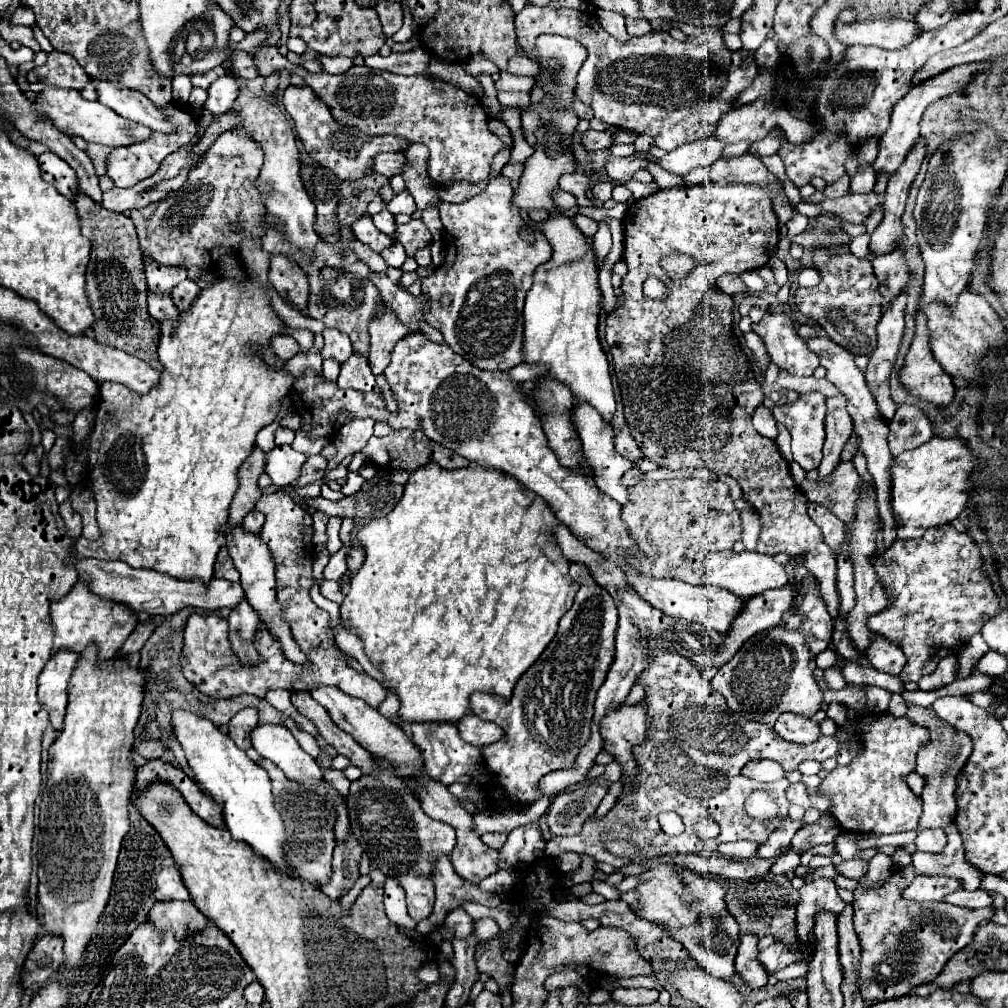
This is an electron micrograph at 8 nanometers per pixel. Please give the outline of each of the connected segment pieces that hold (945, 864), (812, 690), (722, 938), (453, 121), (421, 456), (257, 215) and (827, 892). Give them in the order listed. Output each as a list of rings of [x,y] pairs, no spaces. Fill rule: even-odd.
[[[944,850],[942,854],[914,852],[912,864],[922,874],[948,874],[964,882],[966,890],[978,890],[980,878],[984,876],[970,862],[964,860],[964,850]]]
[[[806,576],[802,582],[802,590],[798,596],[798,614],[802,614],[806,620],[802,620],[800,630],[786,630],[784,624],[778,624],[772,630],[764,630],[756,634],[754,638],[748,638],[744,646],[732,656],[728,664],[724,664],[718,674],[712,680],[712,688],[720,692],[726,698],[726,704],[730,710],[740,712],[748,720],[756,720],[768,726],[774,726],[776,718],[784,712],[800,714],[806,718],[812,718],[822,708],[822,690],[814,680],[814,668],[816,668],[816,656],[826,650],[832,642],[832,616],[828,616],[826,604],[822,598],[818,598],[818,582],[812,580],[812,576]]]
[[[654,864],[652,870],[642,874],[644,882],[636,888],[640,894],[640,912],[638,918],[642,920],[650,920],[658,926],[662,926],[664,930],[670,932],[672,938],[676,936],[692,936],[692,946],[688,944],[688,948],[692,948],[692,958],[696,962],[702,962],[704,968],[716,976],[716,978],[732,978],[736,974],[734,970],[734,958],[736,958],[736,950],[740,944],[740,932],[738,932],[738,924],[732,918],[732,914],[726,910],[726,902],[724,902],[724,886],[720,880],[716,878],[704,878],[702,874],[690,872],[684,866],[676,866],[676,864]]]
[[[264,42],[252,52],[252,58],[260,76],[270,76],[272,72],[286,68],[306,78],[310,88],[330,106],[332,116],[344,126],[354,126],[368,136],[396,134],[412,144],[426,144],[430,148],[428,176],[438,186],[454,180],[468,180],[472,184],[486,180],[490,160],[506,148],[506,144],[488,130],[488,114],[480,100],[438,78],[400,76],[386,70],[372,70],[368,66],[352,66],[338,76],[326,72],[312,74],[294,66],[286,56],[280,56],[278,48],[264,48]]]
[[[406,430],[406,434],[390,434],[386,438],[372,436],[362,454],[380,468],[408,468],[408,472],[414,472],[428,460],[436,460],[442,468],[462,468],[464,464],[462,456],[428,440],[424,432],[412,430]]]
[[[234,126],[224,132],[204,154],[204,160],[188,172],[184,188],[170,192],[156,204],[130,212],[142,252],[150,254],[158,264],[184,266],[190,280],[200,280],[202,270],[214,266],[224,250],[226,254],[238,254],[244,238],[260,240],[264,234],[262,218],[266,212],[264,204],[260,204],[260,192],[256,190],[254,180],[260,174],[262,162],[264,152],[260,152],[240,128]],[[230,224],[240,224],[240,230],[234,232]]]
[[[814,878],[808,880],[800,888],[800,904],[798,904],[798,916],[796,916],[796,928],[798,928],[798,940],[810,940],[812,928],[814,928],[814,914],[820,910],[828,910],[834,914],[840,914],[844,910],[844,902],[836,892],[836,884],[830,878]]]

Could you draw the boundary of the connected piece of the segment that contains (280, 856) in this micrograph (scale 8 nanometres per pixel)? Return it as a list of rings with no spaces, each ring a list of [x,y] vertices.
[[[174,710],[172,730],[182,744],[188,766],[194,772],[196,782],[218,802],[224,804],[224,822],[234,840],[248,842],[256,854],[268,858],[276,870],[292,872],[284,858],[284,820],[274,808],[274,798],[270,792],[270,778],[264,768],[254,764],[244,750],[240,750],[230,736],[222,734],[210,720],[196,716],[192,712]]]

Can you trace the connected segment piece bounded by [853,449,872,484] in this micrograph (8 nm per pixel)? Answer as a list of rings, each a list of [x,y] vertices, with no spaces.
[[[860,449],[855,453],[853,457],[853,463],[856,470],[858,470],[858,474],[860,474],[860,476],[862,476],[866,482],[870,482],[870,484],[872,484],[872,476],[868,474],[867,470],[866,457]]]

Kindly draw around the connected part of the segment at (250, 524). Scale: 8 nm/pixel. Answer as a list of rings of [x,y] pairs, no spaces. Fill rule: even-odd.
[[[256,510],[248,512],[248,516],[244,516],[244,522],[242,522],[244,530],[248,530],[252,534],[260,534],[262,524],[264,524],[264,514],[262,512],[256,512]]]

